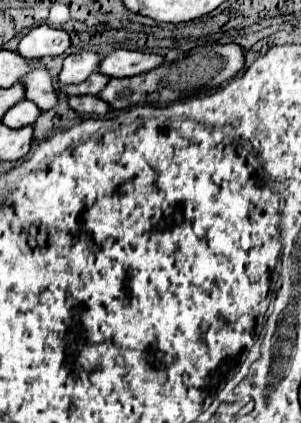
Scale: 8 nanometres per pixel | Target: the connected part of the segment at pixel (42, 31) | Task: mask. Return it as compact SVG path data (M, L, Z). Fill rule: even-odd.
M41 25L21 39L17 51L25 59L39 59L39 57L61 55L69 45L71 45L71 39L65 31L53 29L49 25Z

